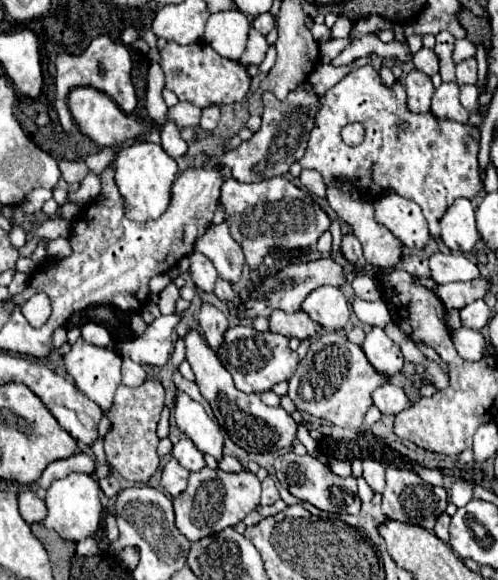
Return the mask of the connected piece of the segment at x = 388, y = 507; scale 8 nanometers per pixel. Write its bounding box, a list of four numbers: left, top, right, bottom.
[381,465,447,531]

